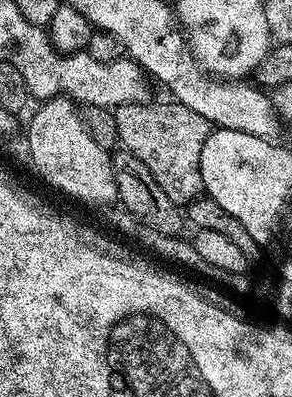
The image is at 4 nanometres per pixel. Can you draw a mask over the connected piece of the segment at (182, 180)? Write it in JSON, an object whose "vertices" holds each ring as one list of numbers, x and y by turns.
{"vertices":[[173,101,133,103,113,108,113,112,118,143,148,165,148,173,156,177,156,185,168,193,175,205,185,205,203,194,200,149,204,149,204,141,210,136,210,122,200,117,200,113,192,113,192,109]]}

